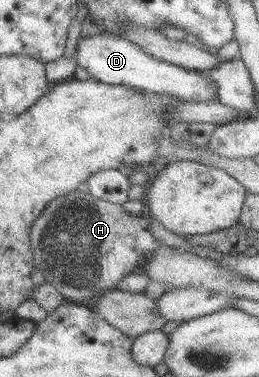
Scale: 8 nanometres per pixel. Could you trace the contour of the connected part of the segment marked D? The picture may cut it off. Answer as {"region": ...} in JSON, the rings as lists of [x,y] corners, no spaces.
{"region":[[[110,32],[85,36],[77,46],[78,64],[92,77],[105,83],[133,86],[149,93],[169,94],[190,101],[218,99],[219,86],[211,76],[204,76],[200,70],[188,70],[154,58],[130,39]]]}

